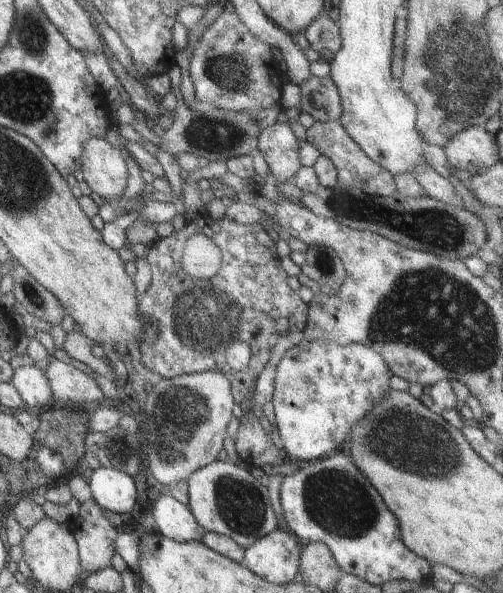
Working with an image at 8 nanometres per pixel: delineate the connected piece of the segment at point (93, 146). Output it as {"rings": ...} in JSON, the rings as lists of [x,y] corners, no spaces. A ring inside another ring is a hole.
{"rings":[[[92,137],[81,155],[82,175],[86,185],[98,197],[104,197],[113,205],[122,199],[128,181],[126,159],[119,148],[113,147],[106,139]]]}

